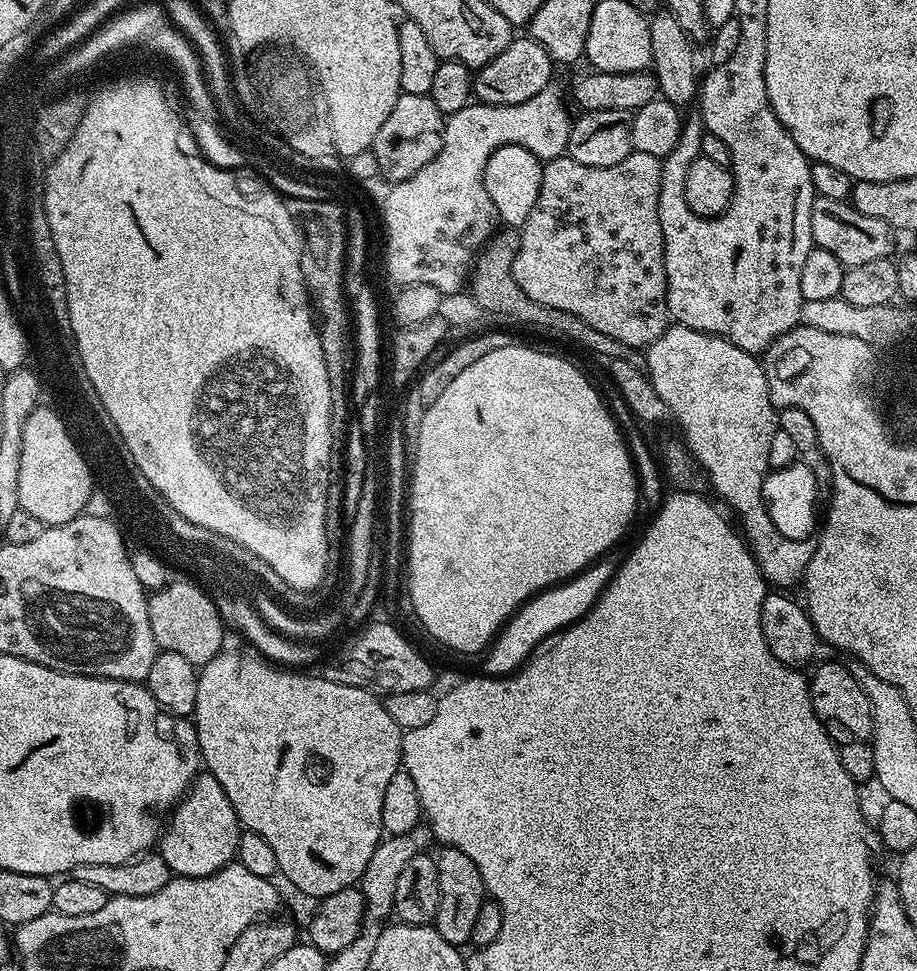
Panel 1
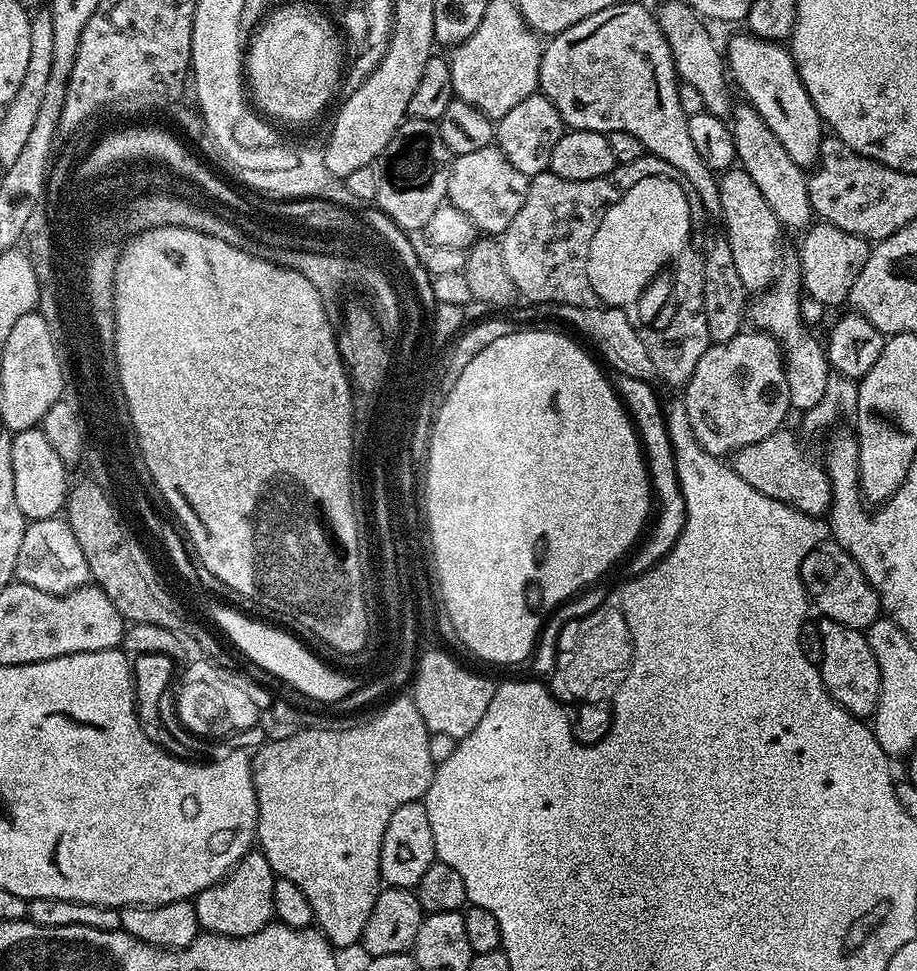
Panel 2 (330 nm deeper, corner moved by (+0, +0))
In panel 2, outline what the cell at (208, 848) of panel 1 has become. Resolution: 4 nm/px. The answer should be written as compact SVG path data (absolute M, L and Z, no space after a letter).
M247 852L223 880L194 897L201 929L223 936L249 936L261 932L267 924L273 923L276 914L274 882L277 878L263 852Z

